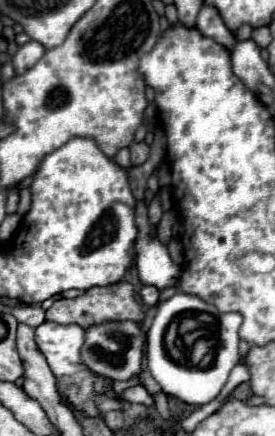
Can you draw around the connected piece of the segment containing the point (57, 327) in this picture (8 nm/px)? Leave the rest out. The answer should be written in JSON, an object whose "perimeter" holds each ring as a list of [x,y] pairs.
{"perimeter":[[[44,321],[42,325],[36,327],[36,347],[38,351],[46,357],[54,377],[56,377],[56,385],[60,395],[66,399],[68,405],[72,405],[74,409],[80,409],[86,417],[96,419],[102,417],[102,411],[96,407],[96,403],[92,401],[94,395],[104,395],[108,391],[108,385],[112,383],[108,377],[104,375],[94,375],[80,359],[80,349],[84,345],[84,335],[86,331],[80,325],[60,325],[60,323],[52,323],[52,321]]]}

